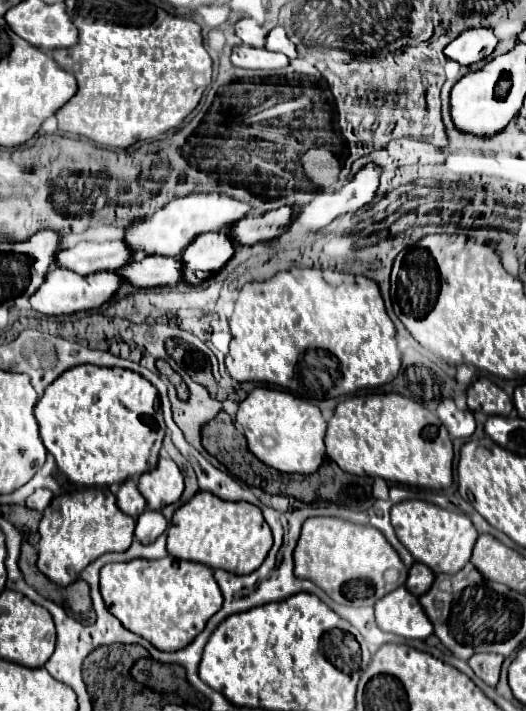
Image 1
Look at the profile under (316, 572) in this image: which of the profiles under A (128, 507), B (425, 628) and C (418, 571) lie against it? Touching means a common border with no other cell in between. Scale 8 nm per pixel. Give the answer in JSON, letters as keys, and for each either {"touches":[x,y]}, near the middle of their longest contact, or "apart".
{"A":"apart","B":{"touches":[388,592]},"C":{"touches":[406,577]}}

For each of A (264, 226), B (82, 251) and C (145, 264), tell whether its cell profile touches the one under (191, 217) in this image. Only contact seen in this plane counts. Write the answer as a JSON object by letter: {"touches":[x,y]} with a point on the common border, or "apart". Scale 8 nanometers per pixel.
{"A":{"touches":[237,220]},"B":{"touches":[128,247]},"C":{"touches":[157,254]}}

